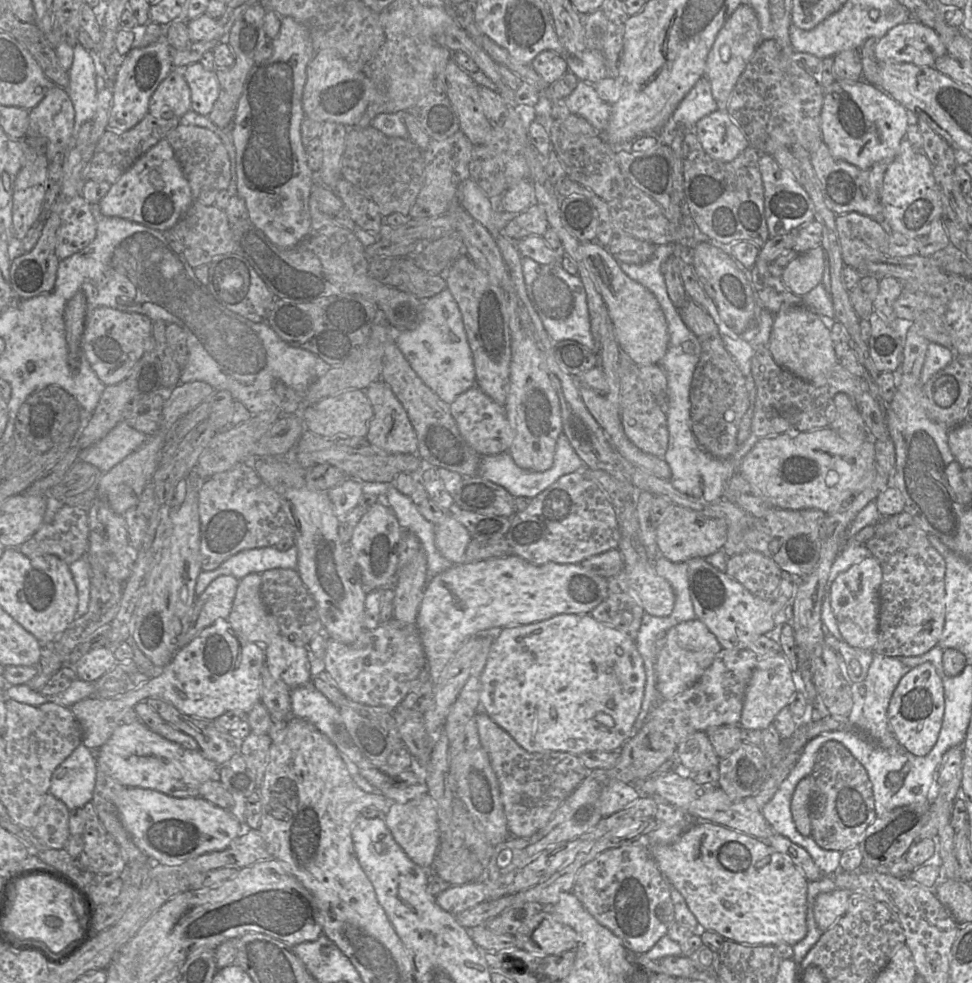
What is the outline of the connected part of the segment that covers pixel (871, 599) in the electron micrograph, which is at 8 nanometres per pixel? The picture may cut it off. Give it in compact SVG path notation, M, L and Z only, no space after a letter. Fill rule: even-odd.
M870 555L839 573L830 587L830 604L842 636L850 646L872 650L877 643L882 569L878 560Z

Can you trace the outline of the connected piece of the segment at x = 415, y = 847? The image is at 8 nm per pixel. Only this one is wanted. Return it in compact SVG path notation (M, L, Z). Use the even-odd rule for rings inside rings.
M428 794L400 804L391 802L385 822L394 840L417 865L432 869L440 845L440 830L436 802Z

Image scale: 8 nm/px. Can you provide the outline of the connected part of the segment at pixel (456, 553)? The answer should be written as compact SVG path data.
M451 514L442 523L435 525L436 548L452 564L463 563L470 540L467 529Z

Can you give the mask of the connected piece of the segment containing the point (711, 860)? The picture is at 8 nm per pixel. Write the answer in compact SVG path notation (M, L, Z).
M698 822L683 833L676 842L672 844L649 845L648 851L668 883L684 898L690 912L696 918L700 930L712 931L722 936L725 940L749 946L769 945L775 947L779 944L793 946L805 938L807 934L806 912L809 881L789 857L769 846L766 841L758 840L745 833L712 822Z

